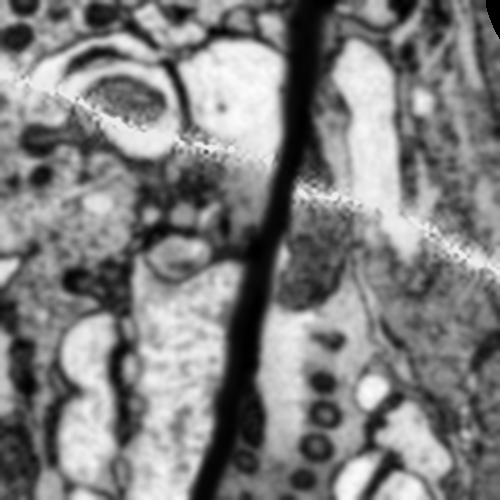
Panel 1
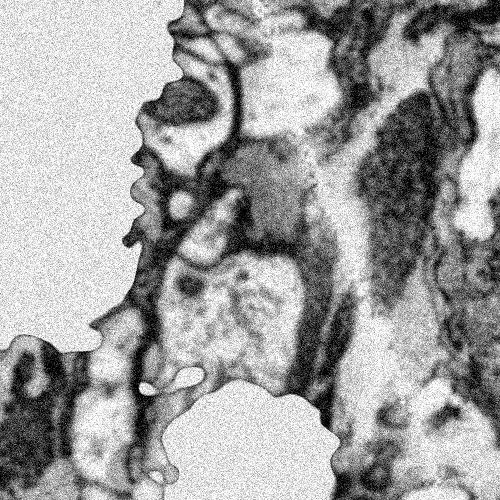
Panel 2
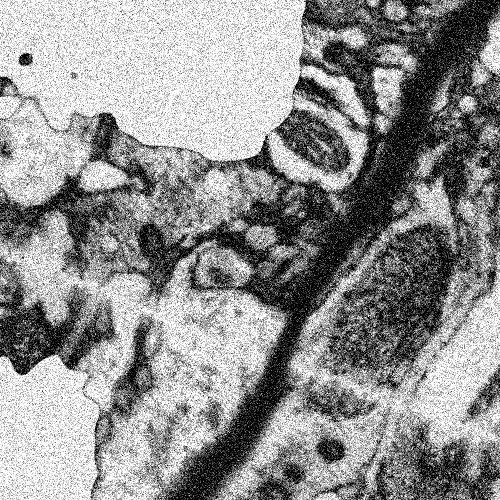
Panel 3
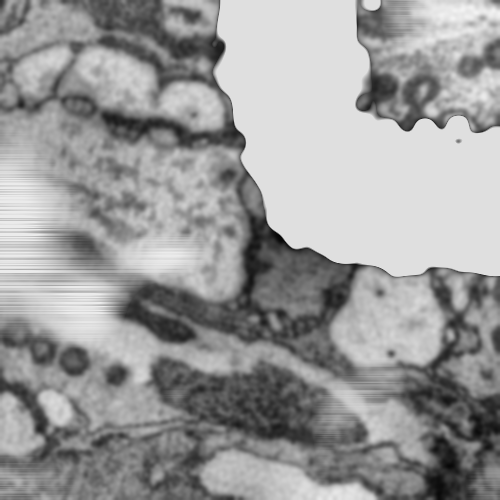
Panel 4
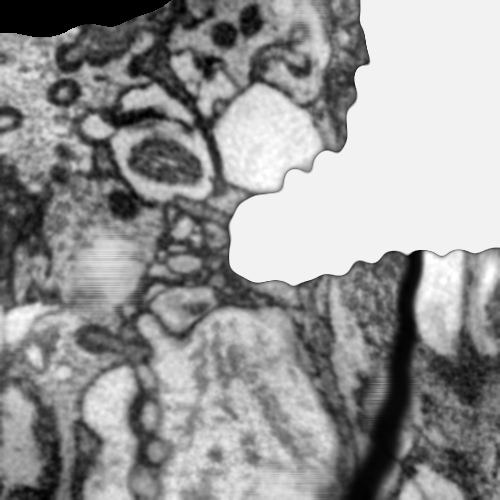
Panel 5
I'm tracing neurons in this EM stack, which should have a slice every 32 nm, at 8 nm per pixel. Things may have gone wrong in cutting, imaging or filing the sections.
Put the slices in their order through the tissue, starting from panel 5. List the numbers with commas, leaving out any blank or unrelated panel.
5, 3, 1, 4, 2

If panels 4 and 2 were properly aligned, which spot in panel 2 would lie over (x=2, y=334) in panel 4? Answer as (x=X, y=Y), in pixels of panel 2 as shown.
(x=380, y=492)

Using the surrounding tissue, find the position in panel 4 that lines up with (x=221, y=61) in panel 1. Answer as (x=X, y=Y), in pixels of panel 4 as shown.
(x=425, y=315)

